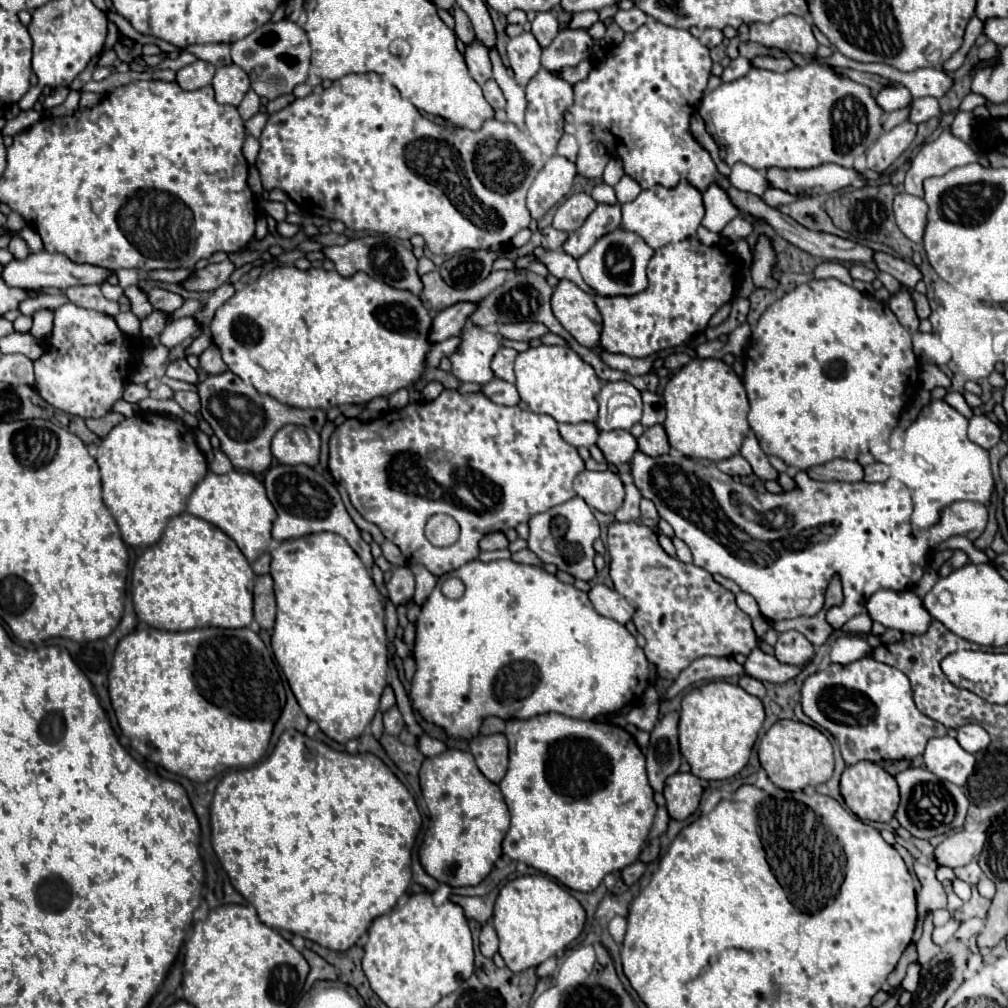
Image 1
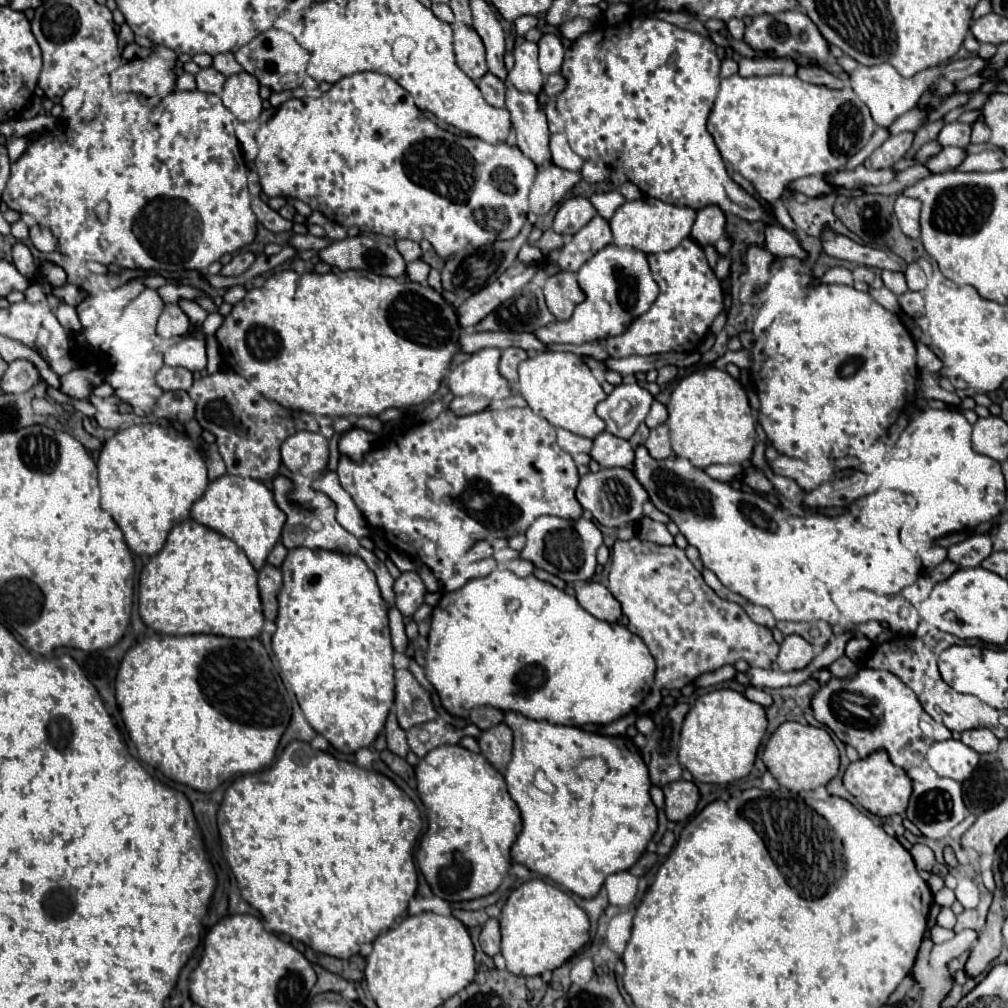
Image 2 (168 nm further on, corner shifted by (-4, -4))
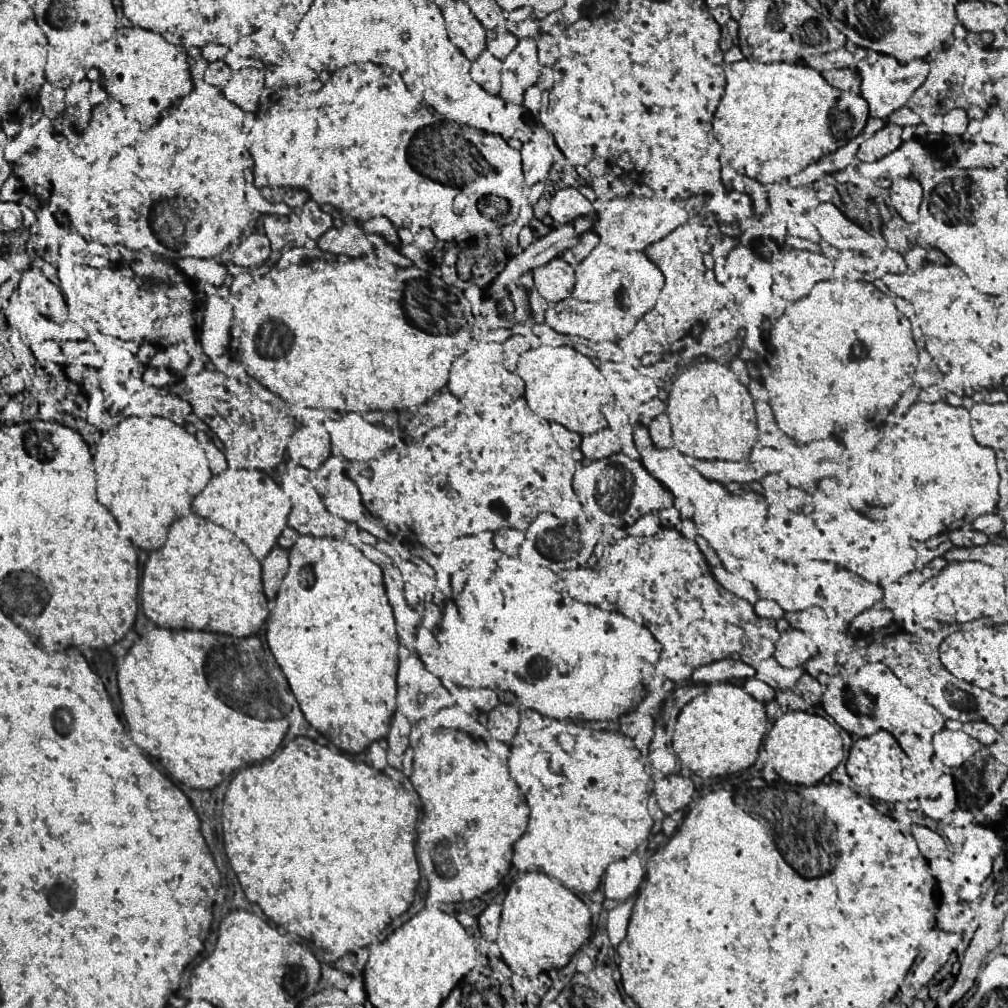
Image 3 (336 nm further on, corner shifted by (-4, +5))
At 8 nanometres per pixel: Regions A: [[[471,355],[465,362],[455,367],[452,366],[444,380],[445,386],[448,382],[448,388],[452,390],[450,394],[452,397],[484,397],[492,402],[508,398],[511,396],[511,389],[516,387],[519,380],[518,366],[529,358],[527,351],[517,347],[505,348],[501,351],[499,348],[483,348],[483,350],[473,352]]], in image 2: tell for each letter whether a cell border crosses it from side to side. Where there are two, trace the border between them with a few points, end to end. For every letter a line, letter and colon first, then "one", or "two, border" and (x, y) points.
A: two, border (501, 351), (498, 361), (499, 373), (513, 386)

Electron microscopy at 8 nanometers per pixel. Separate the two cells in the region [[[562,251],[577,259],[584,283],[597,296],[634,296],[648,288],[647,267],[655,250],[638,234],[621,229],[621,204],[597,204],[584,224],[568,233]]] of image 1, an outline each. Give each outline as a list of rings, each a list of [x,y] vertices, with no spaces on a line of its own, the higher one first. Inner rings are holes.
[[[597,204],[594,211],[586,218],[584,224],[568,233],[568,238],[561,246],[562,251],[575,259],[592,249],[604,234],[611,234],[621,228],[621,204]]]
[[[617,228],[611,234],[604,234],[599,238],[592,249],[577,259],[577,263],[584,283],[597,296],[634,296],[648,288],[647,267],[654,252],[638,234]]]

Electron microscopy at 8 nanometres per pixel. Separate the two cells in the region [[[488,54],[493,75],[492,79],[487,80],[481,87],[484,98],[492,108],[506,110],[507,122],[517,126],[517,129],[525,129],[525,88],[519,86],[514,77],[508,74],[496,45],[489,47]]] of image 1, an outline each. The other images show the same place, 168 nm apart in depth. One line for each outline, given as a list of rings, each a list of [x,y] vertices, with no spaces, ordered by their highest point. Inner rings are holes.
[[[496,45],[489,47],[489,61],[492,62],[492,79],[497,82],[506,99],[507,122],[517,126],[517,129],[525,129],[525,110],[527,98],[525,98],[525,88],[515,82],[514,77],[508,74],[508,69],[502,63],[499,50]]]
[[[494,79],[487,80],[481,88],[484,98],[492,108],[505,109],[507,102],[504,93],[502,93],[501,88],[497,86]]]

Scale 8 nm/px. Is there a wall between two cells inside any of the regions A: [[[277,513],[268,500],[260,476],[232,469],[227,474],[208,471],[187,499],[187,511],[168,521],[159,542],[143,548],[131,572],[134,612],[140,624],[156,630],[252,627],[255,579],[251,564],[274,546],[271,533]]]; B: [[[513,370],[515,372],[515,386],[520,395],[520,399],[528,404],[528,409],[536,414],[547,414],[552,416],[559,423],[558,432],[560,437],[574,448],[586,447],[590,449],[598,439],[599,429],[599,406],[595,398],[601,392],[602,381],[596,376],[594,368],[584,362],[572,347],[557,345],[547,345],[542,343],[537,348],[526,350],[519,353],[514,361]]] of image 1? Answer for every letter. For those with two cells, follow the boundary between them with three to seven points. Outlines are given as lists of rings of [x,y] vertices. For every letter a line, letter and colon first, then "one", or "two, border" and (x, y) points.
A: two, border (187, 510), (189, 513), (197, 515), (219, 527), (235, 543), (250, 564)
B: two, border (559, 423), (590, 421), (596, 425)

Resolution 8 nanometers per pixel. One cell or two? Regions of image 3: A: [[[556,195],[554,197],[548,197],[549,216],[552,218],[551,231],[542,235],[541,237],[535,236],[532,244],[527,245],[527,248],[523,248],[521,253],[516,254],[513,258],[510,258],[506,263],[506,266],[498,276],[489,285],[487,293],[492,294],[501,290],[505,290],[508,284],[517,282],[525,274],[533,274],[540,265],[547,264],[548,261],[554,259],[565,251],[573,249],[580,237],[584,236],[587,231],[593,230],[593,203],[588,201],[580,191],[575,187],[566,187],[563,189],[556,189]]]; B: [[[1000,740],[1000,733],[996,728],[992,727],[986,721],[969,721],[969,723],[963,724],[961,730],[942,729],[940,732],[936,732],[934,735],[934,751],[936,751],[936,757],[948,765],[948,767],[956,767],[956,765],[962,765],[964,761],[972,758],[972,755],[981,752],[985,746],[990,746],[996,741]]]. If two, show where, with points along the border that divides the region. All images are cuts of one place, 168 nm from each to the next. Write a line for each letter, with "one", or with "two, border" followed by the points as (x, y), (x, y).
A: two, border (589, 215), (577, 216), (573, 220), (563, 223), (552, 223)
B: two, border (960, 730), (967, 732), (984, 746)

